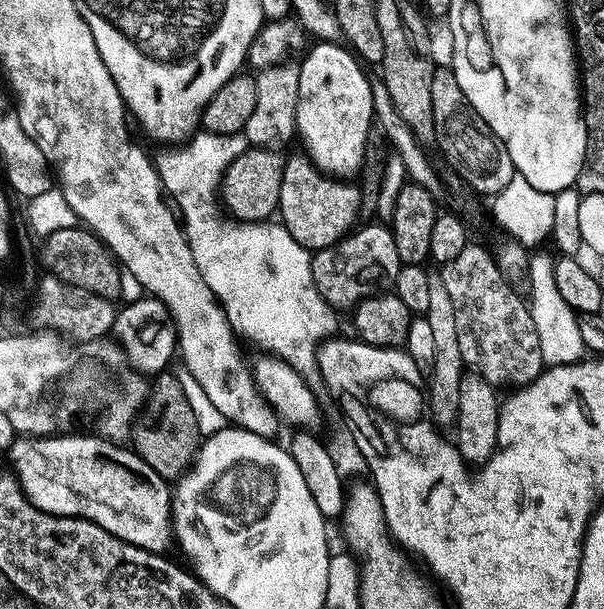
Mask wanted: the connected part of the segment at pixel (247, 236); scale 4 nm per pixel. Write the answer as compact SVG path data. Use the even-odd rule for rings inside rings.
M194 133L187 144L171 148L167 154L156 155L157 176L164 193L179 211L185 238L191 248L199 274L211 288L217 301L224 308L234 333L263 349L264 353L287 363L311 388L320 385L317 354L321 344L338 330L336 313L319 296L314 286L312 255L295 240L279 222L238 222L226 216L219 203L219 187L225 170L247 149L244 133L211 134Z

